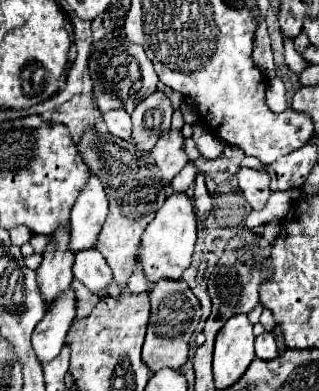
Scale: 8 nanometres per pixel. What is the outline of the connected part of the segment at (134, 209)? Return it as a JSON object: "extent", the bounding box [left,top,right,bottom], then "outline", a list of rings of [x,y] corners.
{"extent":[76,128,168,288],"outline":[[[86,128],[76,146],[80,156],[84,158],[84,164],[88,164],[88,170],[94,172],[98,180],[102,180],[110,202],[110,210],[100,230],[96,248],[106,258],[106,264],[112,268],[118,286],[126,288],[128,278],[134,272],[142,232],[146,224],[154,218],[160,204],[166,200],[168,192],[160,180],[160,174],[154,166],[154,158],[150,156],[150,152],[140,152],[134,148],[134,144],[120,140],[116,136],[98,134],[96,128]]]}

